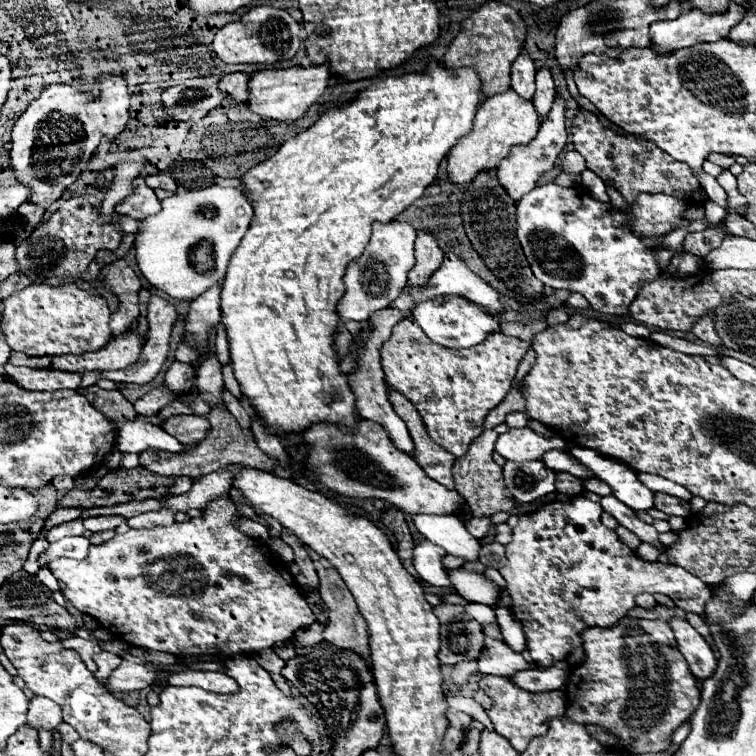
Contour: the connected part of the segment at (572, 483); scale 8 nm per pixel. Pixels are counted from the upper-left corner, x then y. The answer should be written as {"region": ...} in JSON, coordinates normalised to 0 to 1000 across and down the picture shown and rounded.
{"region":[[[735,626],[735,649],[753,656],[766,655],[771,651],[771,639],[767,634],[753,626]]]}

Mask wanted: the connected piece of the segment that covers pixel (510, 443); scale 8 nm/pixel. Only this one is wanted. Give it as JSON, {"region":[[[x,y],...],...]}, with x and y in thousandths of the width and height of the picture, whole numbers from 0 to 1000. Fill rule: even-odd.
{"region":[[[700,563],[694,566],[673,566],[668,574],[660,574],[655,585],[655,595],[668,608],[710,608],[718,606],[726,595],[750,595],[750,585],[742,579],[724,579],[718,574],[710,574]]]}

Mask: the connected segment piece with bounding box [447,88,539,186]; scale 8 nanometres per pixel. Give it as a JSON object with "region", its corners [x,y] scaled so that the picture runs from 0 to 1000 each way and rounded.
{"region":[[[671,116],[668,122],[660,122],[644,132],[636,135],[628,159],[626,172],[620,180],[610,183],[591,206],[591,228],[597,241],[615,246],[634,225],[652,225],[657,217],[673,204],[673,196],[679,190],[697,190],[713,172],[713,151],[705,140],[705,135],[684,127],[679,116]]]}

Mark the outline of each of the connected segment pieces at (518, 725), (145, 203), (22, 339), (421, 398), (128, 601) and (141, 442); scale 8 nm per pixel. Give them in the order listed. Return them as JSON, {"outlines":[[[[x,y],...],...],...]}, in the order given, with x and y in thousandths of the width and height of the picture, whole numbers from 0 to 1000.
{"outlines":[[[[636,894],[634,899],[634,910],[639,915],[644,915],[644,921],[652,926],[649,939],[644,939],[652,963],[657,971],[663,971],[665,976],[671,976],[676,981],[676,987],[687,995],[692,995],[700,984],[702,976],[708,974],[718,974],[726,963],[726,952],[745,947],[747,944],[747,915],[745,913],[726,913],[726,915],[697,915],[692,910],[687,910],[676,897],[671,894]]],[[[187,241],[181,246],[181,254],[176,254],[176,259],[168,259],[165,265],[160,265],[155,280],[168,283],[168,286],[173,286],[179,291],[189,291],[189,288],[194,288],[200,283],[213,280],[213,270],[210,270],[205,254]]],[[[44,376],[20,386],[4,399],[4,439],[7,450],[17,463],[36,471],[81,471],[81,468],[107,468],[118,463],[131,463],[147,450],[144,437],[144,405],[131,389],[118,389],[104,384],[99,376],[89,378],[62,378]]],[[[536,421],[520,434],[517,447],[504,458],[504,484],[509,492],[512,513],[538,524],[549,534],[570,582],[581,587],[583,593],[589,593],[591,598],[597,598],[599,603],[612,603],[618,598],[620,585],[636,574],[639,553],[644,550],[644,545],[655,540],[673,519],[684,484],[689,474],[694,471],[697,460],[700,458],[692,450],[668,444],[665,439],[655,439],[655,442],[647,442],[636,455],[620,463],[594,463],[594,460],[583,460],[573,455],[557,439],[557,434],[546,429],[544,421]]],[[[303,656],[287,659],[282,661],[282,667],[276,667],[276,672],[269,672],[269,685],[255,685],[250,690],[242,693],[229,693],[221,698],[202,698],[202,701],[171,701],[165,706],[152,709],[149,714],[139,717],[139,720],[123,720],[118,725],[115,738],[110,741],[97,741],[97,738],[73,738],[65,743],[65,754],[70,757],[73,765],[83,767],[91,780],[86,780],[86,791],[110,812],[123,815],[131,828],[136,828],[144,839],[160,844],[168,852],[184,854],[184,857],[194,857],[194,860],[213,860],[229,868],[258,868],[258,865],[282,865],[282,868],[308,868],[308,865],[335,865],[351,857],[358,857],[361,852],[380,852],[388,841],[390,833],[396,831],[406,831],[409,825],[417,823],[417,815],[406,799],[406,794],[398,788],[398,783],[393,780],[385,757],[380,754],[380,746],[356,728],[356,722],[345,714],[335,714],[329,709],[324,709],[321,704],[316,704],[308,696],[308,688],[316,683],[313,672],[308,669]]],[[[189,553],[160,558],[155,569],[152,593],[160,598],[179,598],[179,601],[197,595],[197,593],[221,595],[229,601],[245,595],[245,590],[237,582],[231,582],[226,574],[221,574],[213,563],[200,561]]]]}

